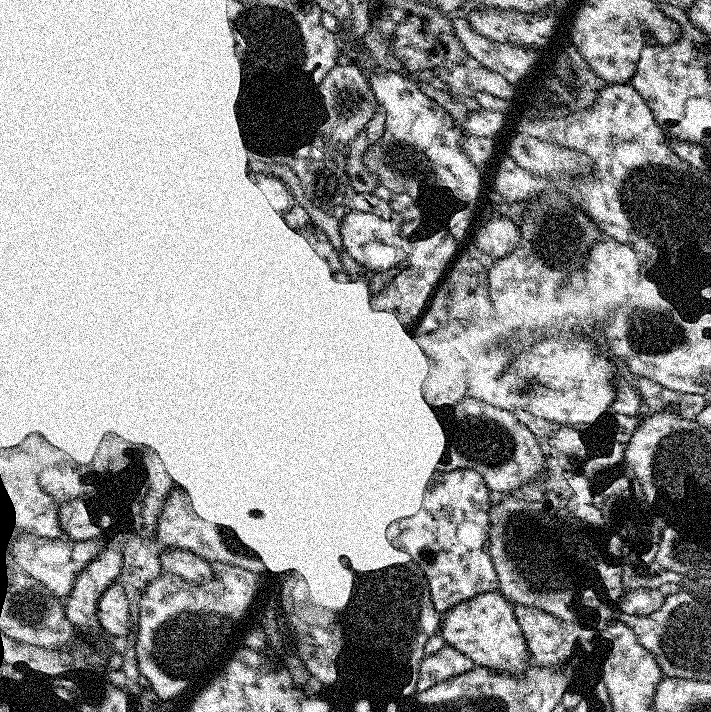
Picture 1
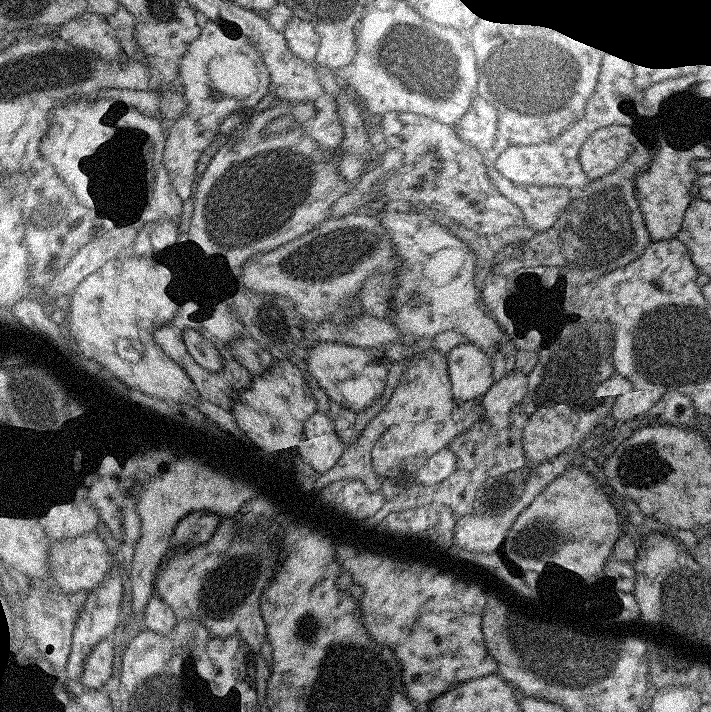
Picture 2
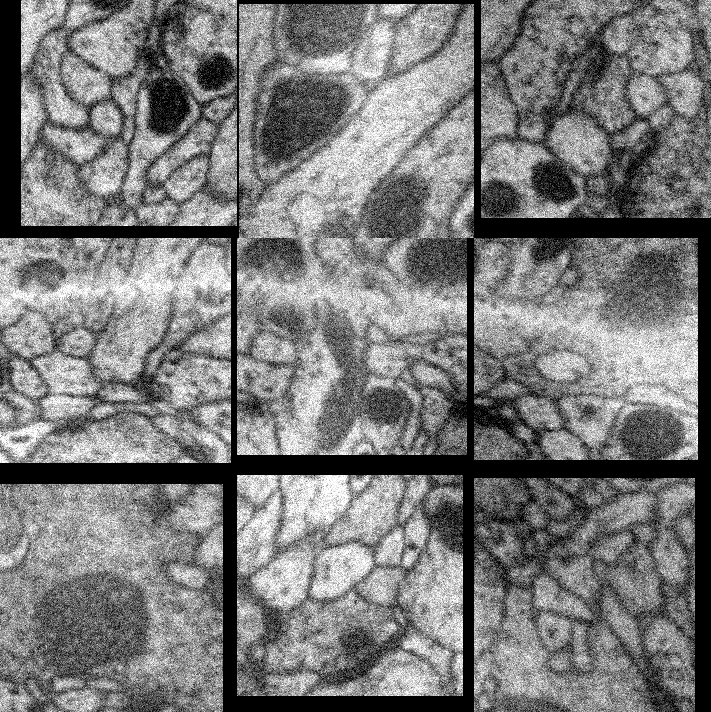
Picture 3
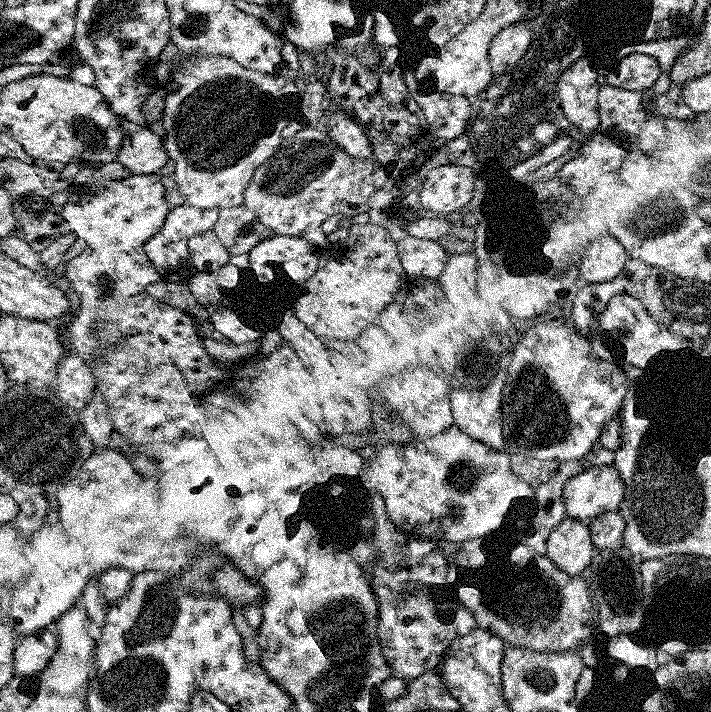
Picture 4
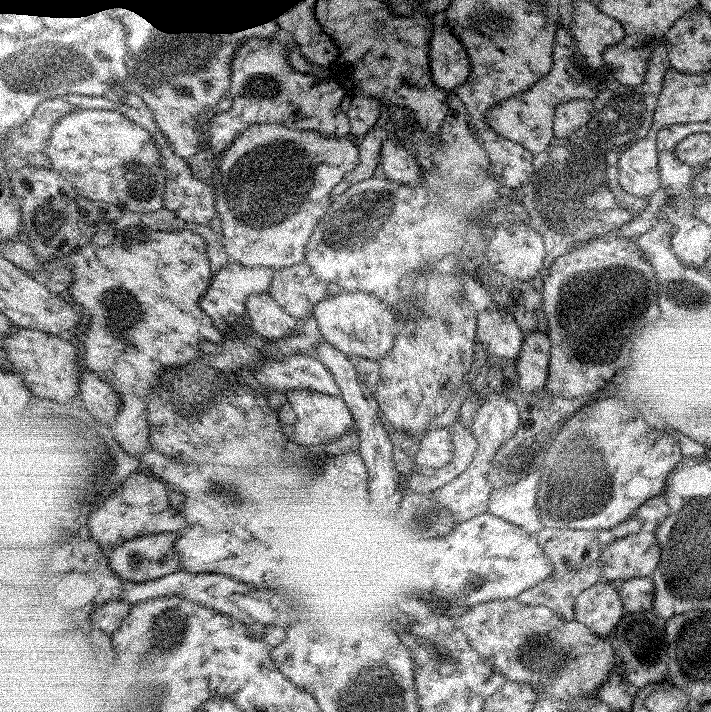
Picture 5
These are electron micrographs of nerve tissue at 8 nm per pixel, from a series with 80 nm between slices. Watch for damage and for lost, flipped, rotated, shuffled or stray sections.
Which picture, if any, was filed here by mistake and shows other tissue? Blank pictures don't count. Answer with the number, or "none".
3

